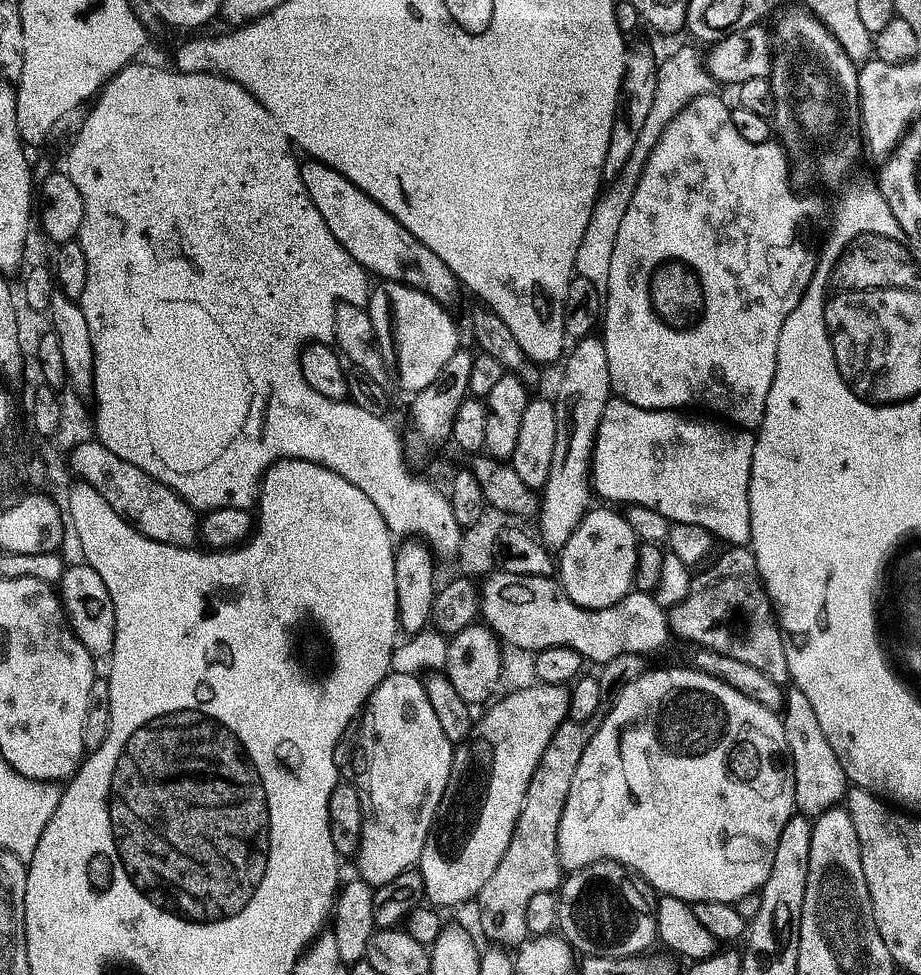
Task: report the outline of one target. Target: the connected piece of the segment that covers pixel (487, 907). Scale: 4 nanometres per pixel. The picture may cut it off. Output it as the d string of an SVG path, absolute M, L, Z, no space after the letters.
M565 722L556 731L530 782L530 790L523 793L510 850L506 850L502 866L498 866L494 878L490 878L484 888L484 897L479 901L484 928L492 942L505 949L516 950L528 943L526 909L530 907L534 894L559 893L565 882L566 869L560 862L558 830L562 826L566 798L570 798L570 786L574 786L574 774L578 774L582 754L586 754L586 746L590 746L592 733L593 729L588 724L571 722Z

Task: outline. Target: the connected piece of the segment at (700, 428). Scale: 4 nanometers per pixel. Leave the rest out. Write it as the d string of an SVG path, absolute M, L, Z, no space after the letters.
M619 398L613 399L612 403L608 405L608 409L604 411L604 417L596 435L596 448L592 451L590 487L593 493L599 499L601 496L604 499L601 501L607 502L609 505L620 506L616 504L628 504L627 506L652 508L673 523L689 523L691 526L704 528L717 541L729 540L729 545L732 546L747 545L752 539L752 527L750 526L750 482L752 481L752 467L754 466L756 436L751 431L737 430L735 427L725 426L723 423L720 424L715 424L712 420L691 420L688 414L681 414L676 410L651 412L645 408L628 404Z

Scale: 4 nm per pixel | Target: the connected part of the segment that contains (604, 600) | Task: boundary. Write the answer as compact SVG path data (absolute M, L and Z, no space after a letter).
M600 506L589 511L584 521L574 530L570 542L558 556L558 583L564 589L564 593L579 608L585 608L591 612L600 612L603 608L612 608L615 604L620 604L634 590L636 583L636 567L640 557L640 540L637 539L634 529L627 515L619 516L619 511L608 506Z

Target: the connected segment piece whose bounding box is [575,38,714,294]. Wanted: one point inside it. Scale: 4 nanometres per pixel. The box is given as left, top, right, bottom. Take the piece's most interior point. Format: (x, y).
(682, 75)

